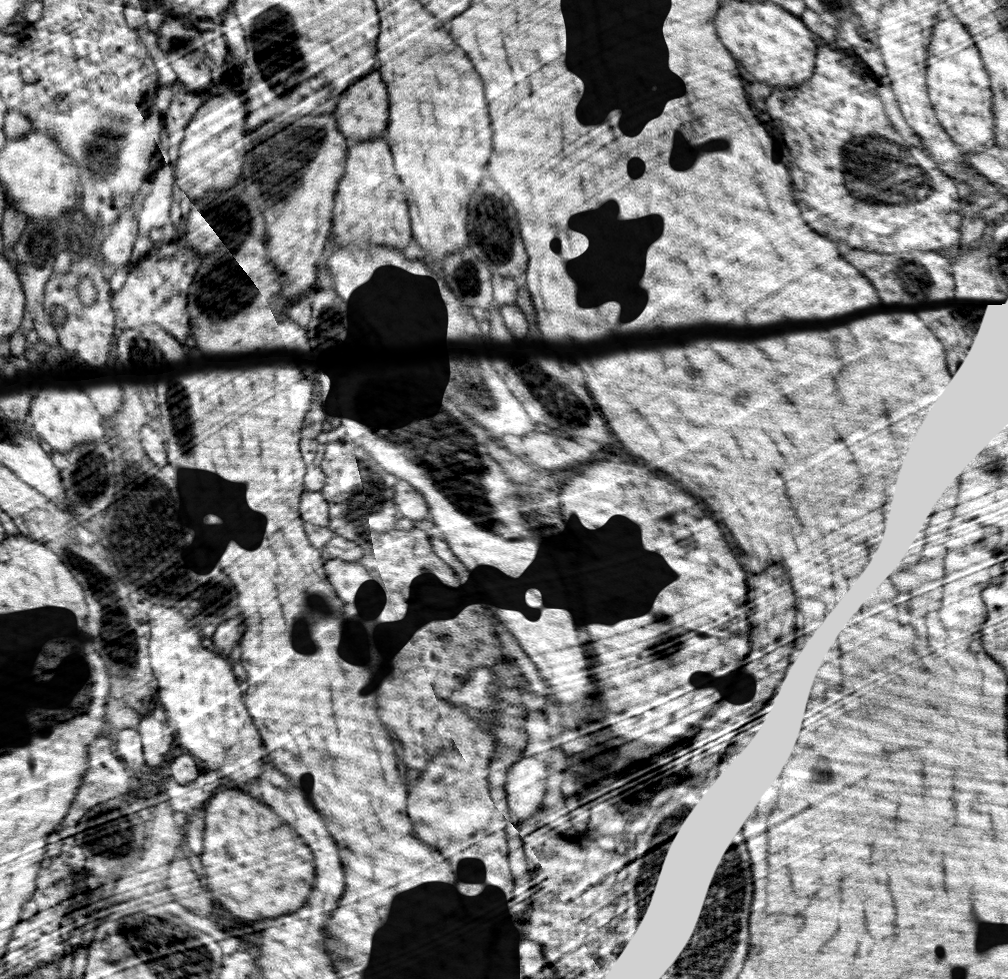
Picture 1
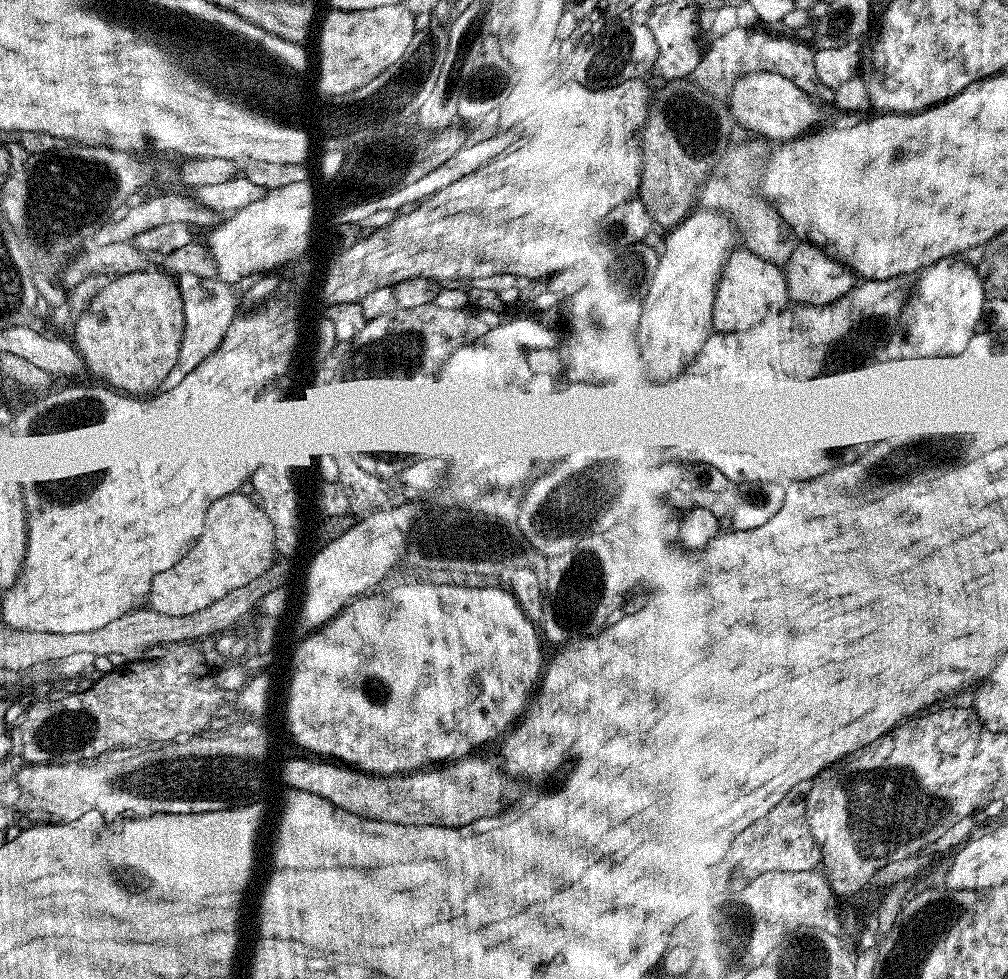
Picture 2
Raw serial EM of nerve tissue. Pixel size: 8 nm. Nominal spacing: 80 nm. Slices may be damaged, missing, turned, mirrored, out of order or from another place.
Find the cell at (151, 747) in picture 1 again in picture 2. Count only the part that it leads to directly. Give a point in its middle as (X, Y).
(238, 193)

